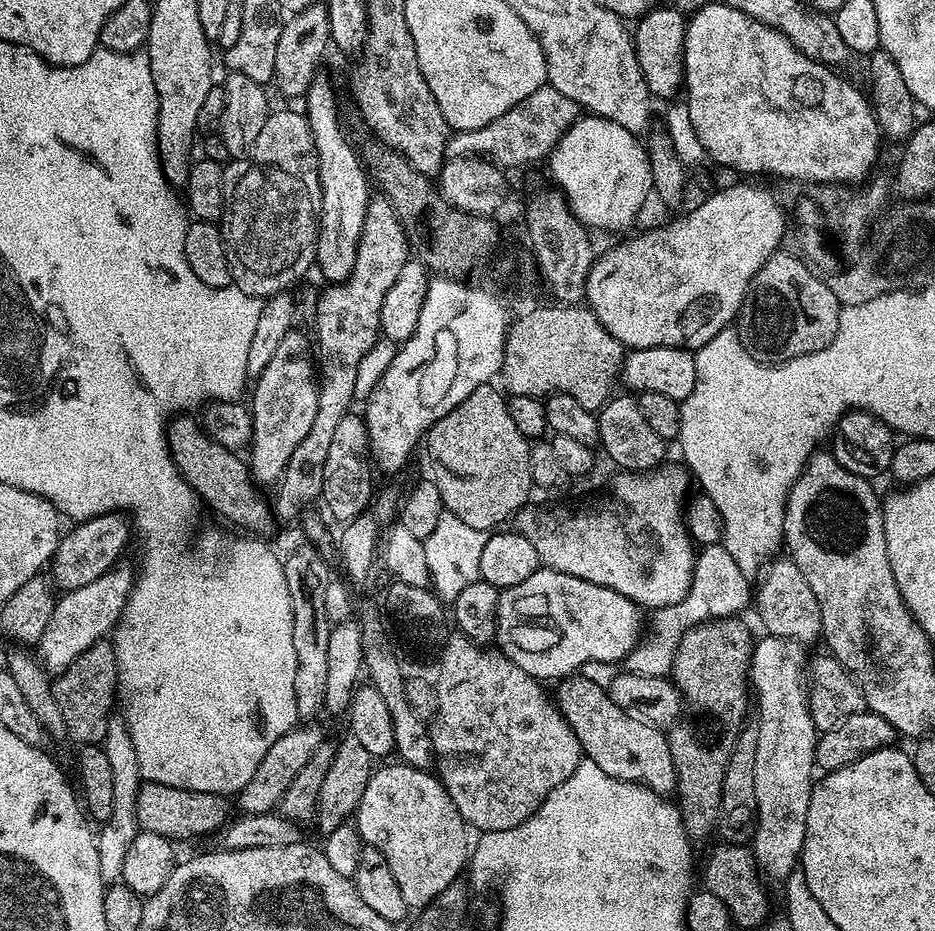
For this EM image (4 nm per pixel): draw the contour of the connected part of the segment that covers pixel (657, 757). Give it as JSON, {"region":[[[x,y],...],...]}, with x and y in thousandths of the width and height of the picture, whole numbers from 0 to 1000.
{"region":[[[613,724],[598,731],[597,739],[599,739],[598,765],[610,780],[610,784],[614,784],[620,798],[620,807],[628,815],[644,823],[644,827],[648,827],[648,831],[662,838],[672,838],[676,842],[687,842],[697,851],[716,853],[714,851],[724,850],[725,835],[719,813],[719,800],[716,792],[713,789],[710,792],[711,787],[707,783],[674,771],[674,767],[670,767],[670,763],[665,763],[650,749],[649,738],[645,734],[636,735],[635,731],[628,730],[625,724]]]}

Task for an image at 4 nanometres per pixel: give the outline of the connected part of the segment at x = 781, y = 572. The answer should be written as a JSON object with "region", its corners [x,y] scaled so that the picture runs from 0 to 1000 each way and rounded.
{"region":[[[827,600],[816,615],[817,624],[806,640],[806,653],[813,656],[813,666],[817,669],[816,678],[824,683],[835,683],[842,687],[863,690],[878,682],[877,669],[879,660],[875,655],[875,642],[871,642],[871,634],[866,634],[866,625],[853,612],[846,600]]]}

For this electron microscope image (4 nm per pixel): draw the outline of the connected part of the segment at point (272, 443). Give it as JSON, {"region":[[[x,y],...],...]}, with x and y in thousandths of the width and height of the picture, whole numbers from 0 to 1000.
{"region":[[[313,354],[302,363],[293,385],[272,410],[267,446],[270,448],[270,494],[267,506],[275,521],[294,521],[304,509],[304,502],[319,480],[319,475],[327,470],[336,445],[340,445],[340,400],[336,394],[336,382],[329,379],[329,365],[320,354]]]}

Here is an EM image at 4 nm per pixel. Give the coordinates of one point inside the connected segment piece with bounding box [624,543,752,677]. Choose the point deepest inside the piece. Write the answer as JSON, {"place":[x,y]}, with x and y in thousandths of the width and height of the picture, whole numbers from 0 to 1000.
{"place":[769,634]}

